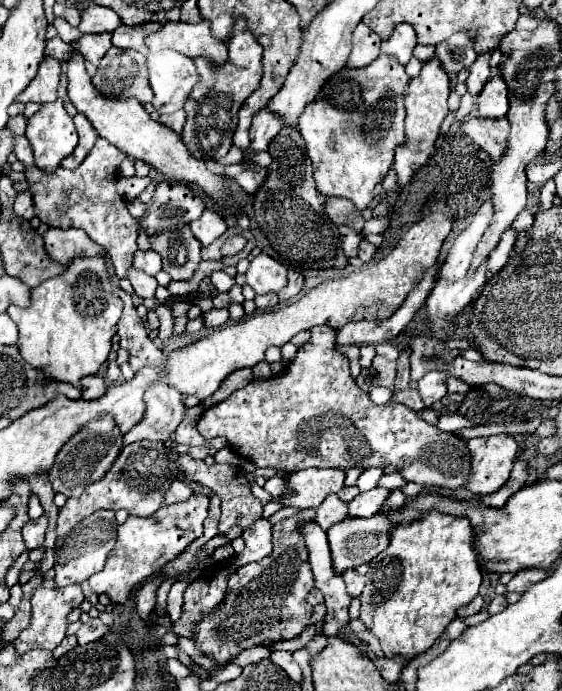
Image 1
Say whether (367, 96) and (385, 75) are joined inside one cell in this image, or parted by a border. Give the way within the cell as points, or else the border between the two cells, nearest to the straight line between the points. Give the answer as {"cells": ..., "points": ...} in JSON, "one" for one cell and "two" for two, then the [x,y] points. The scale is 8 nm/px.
{"cells":"one","points":[[380,87]]}

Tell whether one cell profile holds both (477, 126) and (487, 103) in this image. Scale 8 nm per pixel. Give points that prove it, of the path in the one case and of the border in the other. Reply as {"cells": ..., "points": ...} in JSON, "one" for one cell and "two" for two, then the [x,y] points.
{"cells":"two","points":[[476,114],[485,118],[492,119],[506,117]]}

